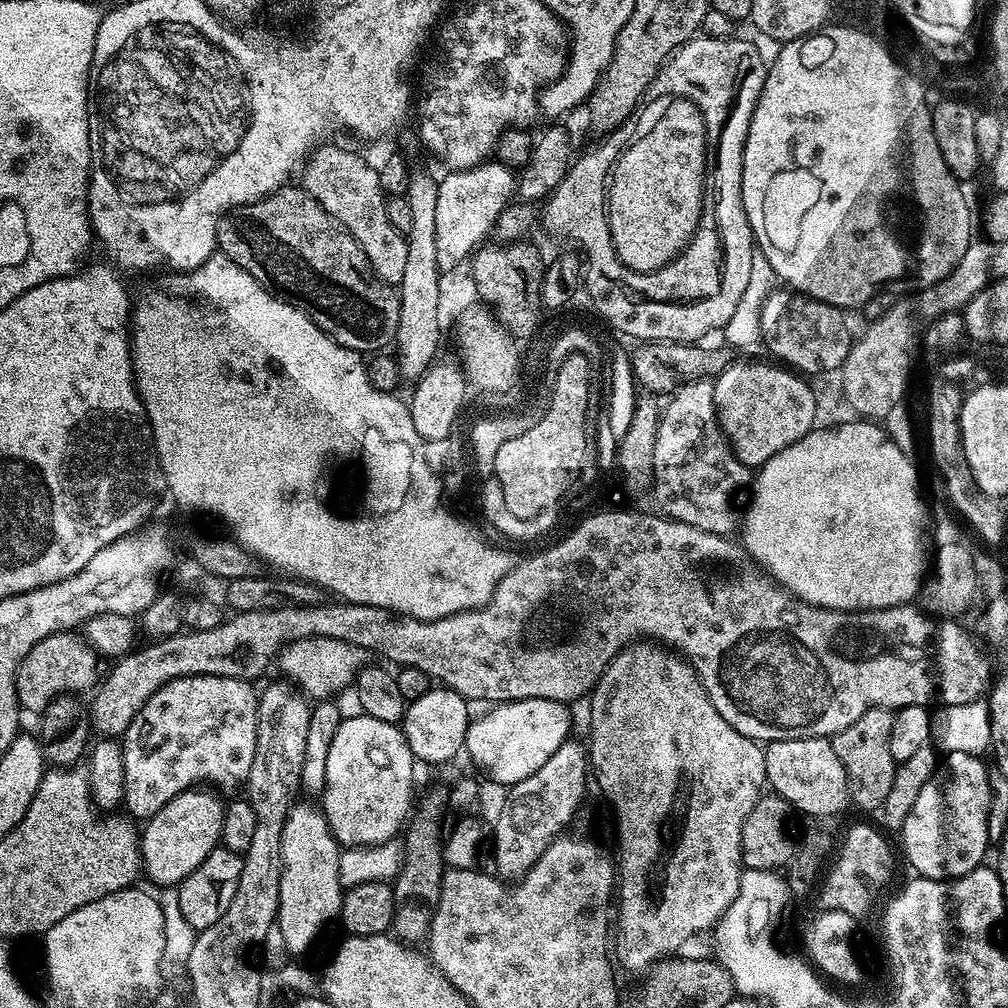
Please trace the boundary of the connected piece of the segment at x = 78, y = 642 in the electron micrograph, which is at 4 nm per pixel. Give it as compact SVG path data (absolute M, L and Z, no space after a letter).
M68 630L50 634L42 638L42 642L38 642L38 646L34 646L26 658L22 658L16 675L16 693L25 713L41 714L56 696L64 693L80 694L83 688L91 689L97 683L97 653L79 635L72 635L76 634Z

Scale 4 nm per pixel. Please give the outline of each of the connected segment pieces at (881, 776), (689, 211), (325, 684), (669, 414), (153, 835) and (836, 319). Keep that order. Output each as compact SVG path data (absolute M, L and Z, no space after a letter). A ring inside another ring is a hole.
M871 708L862 714L862 718L858 718L858 722L831 737L834 754L838 754L842 770L846 770L851 803L857 804L864 812L883 809L886 794L890 794L890 786L894 786L898 762L890 754L890 730L894 730L893 709Z
M673 99L641 140L621 151L606 189L608 229L627 268L653 272L693 243L704 210L704 119L689 100Z
M311 636L284 645L278 657L278 668L280 664L281 670L289 676L288 680L305 697L319 702L339 694L345 687L351 685L361 668L365 667L364 659L366 659L366 653L363 648L347 644L338 638Z
M711 379L690 380L681 384L667 397L660 413L658 438L654 441L654 462L652 463L652 486L650 496L656 499L655 511L669 520L706 530L710 534L731 537L738 528L738 512L732 505L732 499L739 488L753 483L753 469L747 468L733 452L728 437L720 428L714 406L714 383Z
M189 790L178 794L158 814L154 814L142 828L142 868L156 884L179 885L220 844L225 801L212 792Z
M777 287L762 306L763 347L768 347L781 365L800 374L808 372L832 372L844 367L844 360L852 348L853 333L848 333L848 320L843 311L813 296ZM780 359L780 360L779 360Z

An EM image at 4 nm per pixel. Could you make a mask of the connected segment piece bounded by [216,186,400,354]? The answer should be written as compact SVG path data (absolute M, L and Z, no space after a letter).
M292 187L280 188L221 219L216 226L219 251L273 296L301 308L342 346L361 354L387 349L398 330L399 291L376 277L358 242L303 187Z

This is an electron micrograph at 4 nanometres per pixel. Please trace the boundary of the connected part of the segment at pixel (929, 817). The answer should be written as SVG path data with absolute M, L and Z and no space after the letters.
M947 753L942 760L942 771L938 770L931 778L930 782L926 782L926 786L922 786L922 794L918 794L918 798L914 802L914 806L910 806L910 814L906 814L903 828L899 829L898 836L904 839L904 856L912 863L912 868L917 877L925 880L955 880L958 876L964 876L967 872L972 872L976 868L981 867L984 851L990 848L988 843L988 835L986 834L986 822L988 821L988 811L992 805L992 786L988 781L989 765L983 764L984 761L979 755L970 753Z

